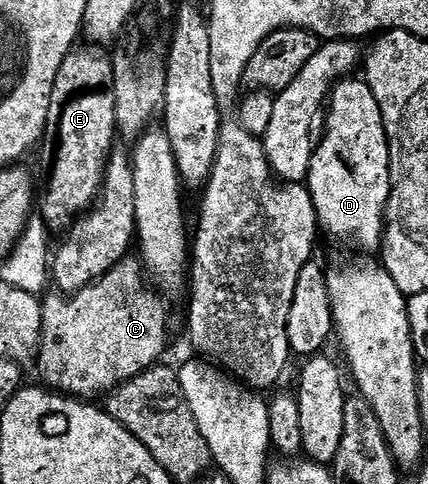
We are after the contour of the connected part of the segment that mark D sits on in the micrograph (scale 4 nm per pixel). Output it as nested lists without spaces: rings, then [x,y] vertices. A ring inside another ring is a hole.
[[[340,79],[331,90],[329,107],[325,112],[327,133],[324,134],[323,140],[321,136],[315,145],[305,187],[311,191],[320,229],[351,248],[359,248],[355,250],[371,254],[374,253],[374,248],[376,251],[383,242],[383,225],[391,193],[391,151],[383,125],[381,106],[377,106],[377,98],[373,98],[373,90],[368,86],[366,79],[355,79]]]

